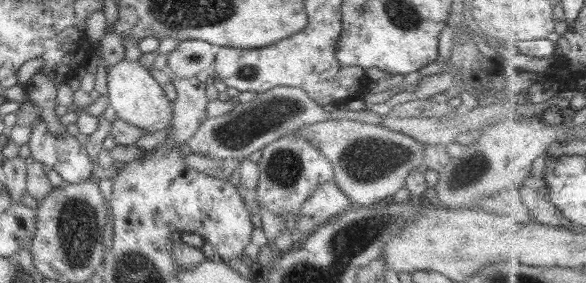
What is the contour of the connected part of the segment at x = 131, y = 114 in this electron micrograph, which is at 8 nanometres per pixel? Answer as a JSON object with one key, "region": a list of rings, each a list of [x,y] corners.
{"region":[[[121,59],[108,70],[106,68],[105,96],[108,98],[107,106],[114,112],[118,119],[130,126],[139,128],[144,135],[151,135],[156,130],[164,130],[171,123],[172,104],[168,102],[161,86],[155,78],[144,69],[138,61]]]}

